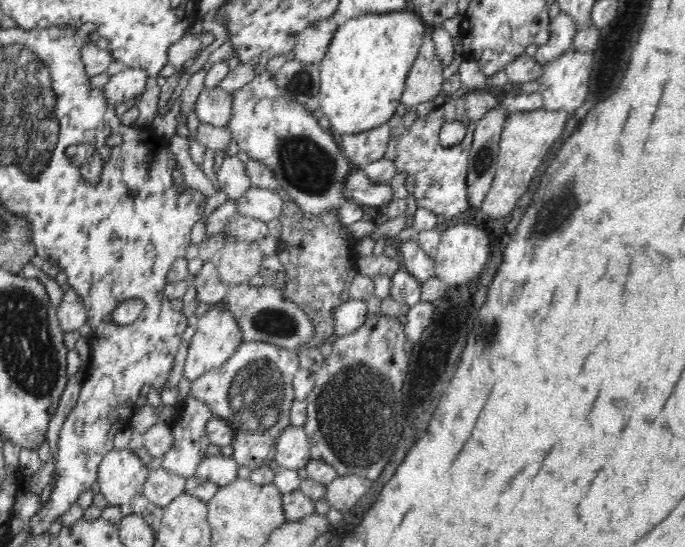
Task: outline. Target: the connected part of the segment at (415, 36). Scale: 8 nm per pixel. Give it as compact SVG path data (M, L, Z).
M413 11L363 14L349 18L335 31L330 46L319 66L321 86L318 114L326 115L334 132L358 134L387 123L401 104L406 78L417 60L423 39L430 28Z

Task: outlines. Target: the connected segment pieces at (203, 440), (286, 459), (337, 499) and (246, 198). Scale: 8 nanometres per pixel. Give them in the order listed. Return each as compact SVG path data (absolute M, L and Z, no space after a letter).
M189 394L188 399L175 414L172 415L171 431L173 443L171 449L163 454L161 466L183 477L192 477L195 474L198 463L204 458L210 439L208 439L208 431L206 424L210 418L214 418L212 410L208 407L208 403L196 399L194 395Z
M288 425L277 436L275 442L276 467L298 471L311 460L311 450L308 435L302 427Z
M349 474L337 476L324 488L324 497L330 506L338 509L342 514L354 507L356 502L368 492L372 481L368 478Z
M251 187L237 200L237 212L268 223L279 218L283 207L283 198L272 189Z

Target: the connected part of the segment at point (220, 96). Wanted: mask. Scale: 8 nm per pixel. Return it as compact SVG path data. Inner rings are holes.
M220 87L204 88L198 95L194 108L199 123L227 127L233 114L233 97Z

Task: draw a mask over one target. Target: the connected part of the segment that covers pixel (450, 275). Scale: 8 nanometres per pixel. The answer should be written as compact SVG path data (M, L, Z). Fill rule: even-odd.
M449 222L446 230L441 232L437 254L433 258L435 276L448 286L464 284L468 280L476 280L476 276L482 272L482 268L484 268L484 264L488 260L488 248L490 248L490 243L486 232L482 232L480 228L476 228L472 224L454 226L454 222Z

